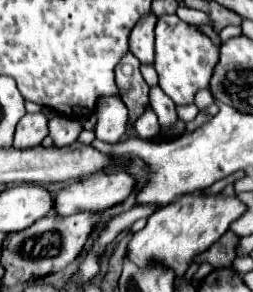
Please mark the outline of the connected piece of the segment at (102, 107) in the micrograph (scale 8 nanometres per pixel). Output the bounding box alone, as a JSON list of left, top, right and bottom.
[94,98,128,144]

